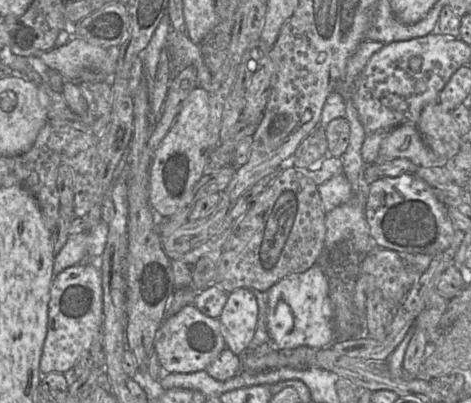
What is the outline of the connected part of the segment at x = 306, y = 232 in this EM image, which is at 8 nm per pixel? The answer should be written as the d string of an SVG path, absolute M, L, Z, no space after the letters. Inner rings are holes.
M292 164L286 165L270 186L257 197L225 242L212 285L217 285L228 294L239 288L266 292L282 278L307 271L317 262L324 249L325 218L326 212L318 186L304 176L300 169Z

